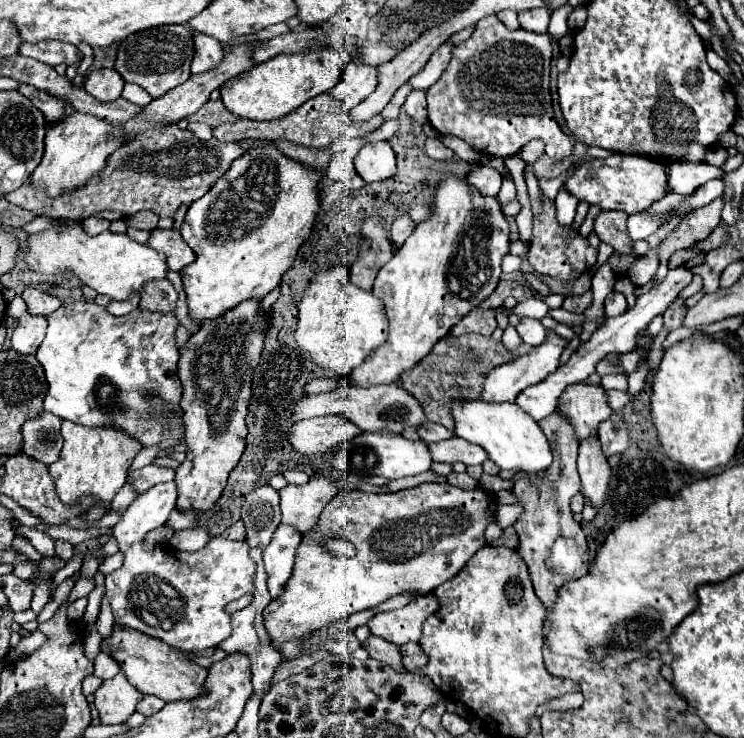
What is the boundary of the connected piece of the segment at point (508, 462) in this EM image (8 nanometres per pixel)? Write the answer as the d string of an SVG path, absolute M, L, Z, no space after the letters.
M456 399L450 405L450 411L456 425L454 433L470 443L484 447L490 459L500 469L518 469L518 471L530 473L530 471L544 471L550 467L552 451L542 429L538 429L538 423L528 413L524 413L516 403Z

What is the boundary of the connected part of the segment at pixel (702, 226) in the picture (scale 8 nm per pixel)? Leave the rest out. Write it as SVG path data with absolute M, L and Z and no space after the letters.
M722 197L714 199L710 205L698 209L698 211L692 211L688 217L684 217L678 223L678 227L658 245L658 261L660 261L660 265L656 273L657 278L646 285L635 286L634 295L638 297L647 293L654 285L662 281L668 273L668 259L670 259L670 255L674 251L688 249L694 243L702 241L720 223L720 213L722 213Z

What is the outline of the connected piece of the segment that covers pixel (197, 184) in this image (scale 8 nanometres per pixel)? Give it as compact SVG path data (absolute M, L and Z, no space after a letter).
M176 125L160 129L150 129L140 133L134 141L116 149L106 167L88 179L84 187L66 189L56 199L48 197L34 185L22 185L20 189L6 195L12 205L18 205L36 217L52 219L86 219L98 211L120 211L124 215L138 213L142 209L152 209L160 217L174 217L182 203L192 203L206 195L210 187L228 171L234 159L244 153L238 143L222 143L214 137L202 143L192 131L178 129Z

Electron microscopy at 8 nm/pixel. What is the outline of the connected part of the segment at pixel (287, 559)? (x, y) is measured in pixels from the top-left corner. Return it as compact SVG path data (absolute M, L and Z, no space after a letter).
M280 525L264 549L264 565L268 571L268 591L276 599L292 575L294 555L302 541L302 533L292 525Z

